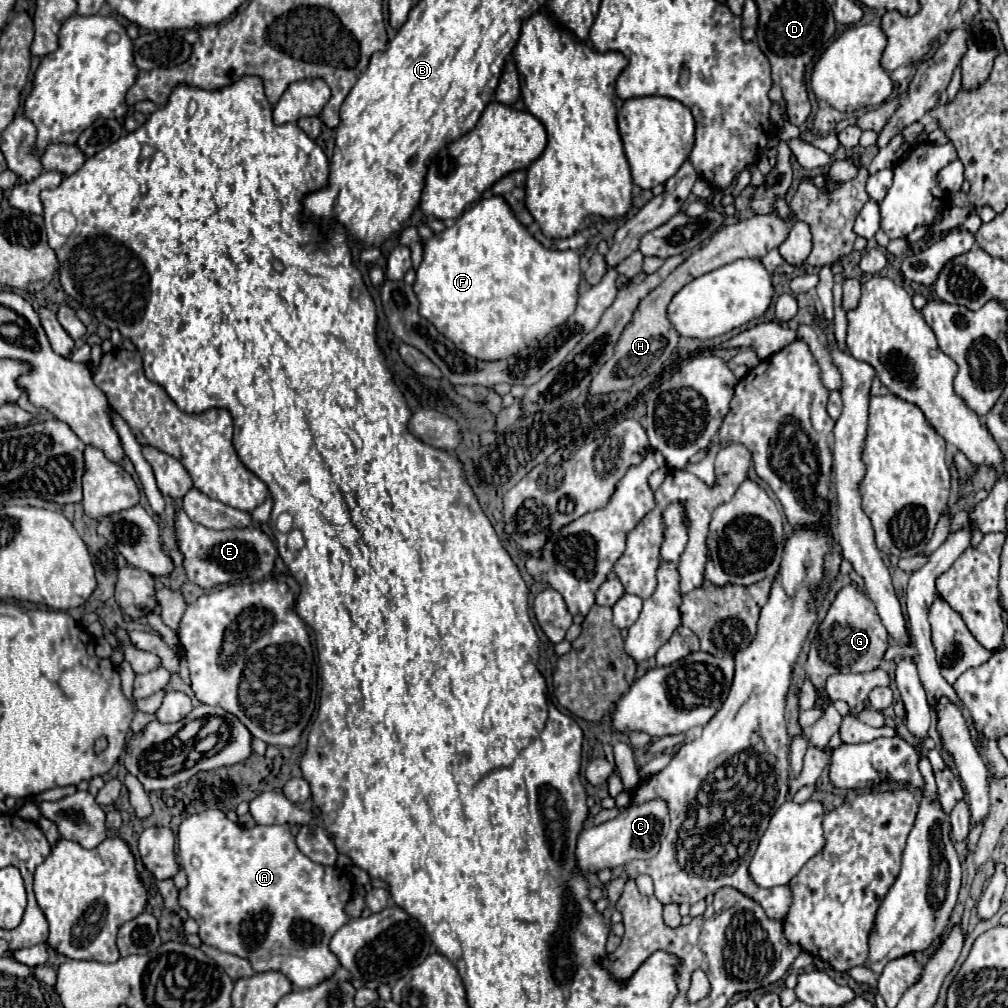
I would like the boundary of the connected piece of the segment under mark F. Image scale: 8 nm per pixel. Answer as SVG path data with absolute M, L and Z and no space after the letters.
M500 195L480 199L456 223L424 243L424 257L416 269L414 293L420 301L420 315L426 317L444 337L464 353L496 361L516 355L532 343L546 337L556 325L562 325L574 311L580 283L580 257L576 251L554 251L542 247L528 229L514 217L512 209Z

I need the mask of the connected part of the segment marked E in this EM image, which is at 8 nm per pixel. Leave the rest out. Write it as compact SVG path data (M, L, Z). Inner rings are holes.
M184 509L176 511L174 527L176 527L178 549L184 555L186 577L204 589L212 589L214 585L222 585L228 581L250 581L250 579L258 581L264 575L268 575L274 567L278 551L272 539L258 527L248 525L238 529L216 531L190 521Z

